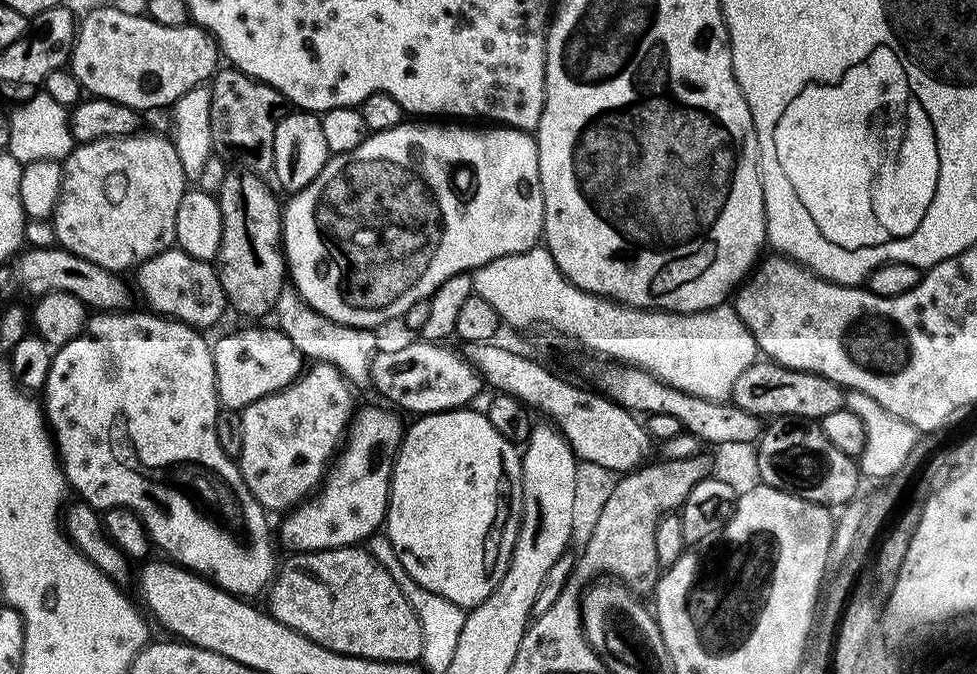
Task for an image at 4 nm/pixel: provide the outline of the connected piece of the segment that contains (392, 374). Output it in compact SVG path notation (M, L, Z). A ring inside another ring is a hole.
M416 338L413 339L416 340L413 342L413 344L404 344L401 346L401 348L388 348L385 350L377 351L376 355L374 356L372 360L372 366L371 366L371 385L373 387L376 386L377 390L381 392L382 395L385 396L386 399L389 400L387 403L389 405L395 406L401 413L404 412L412 412L411 415L413 417L417 416L429 416L430 414L434 414L435 412L451 412L457 408L467 408L469 405L471 405L473 402L472 399L475 398L476 395L479 394L480 391L485 391L486 383L484 381L483 376L480 375L480 371L478 371L473 364L471 364L467 358L467 356L464 355L463 351L457 350L456 352L452 348L447 348L449 345L444 342L433 342L430 340L425 340L423 338Z

